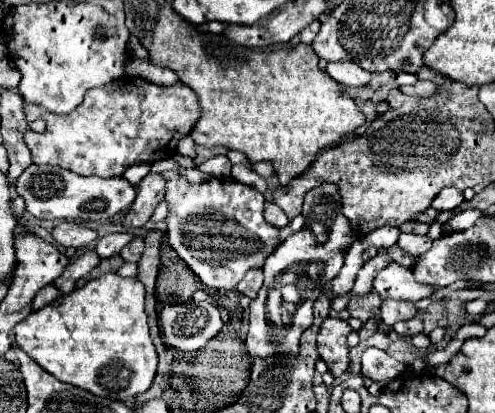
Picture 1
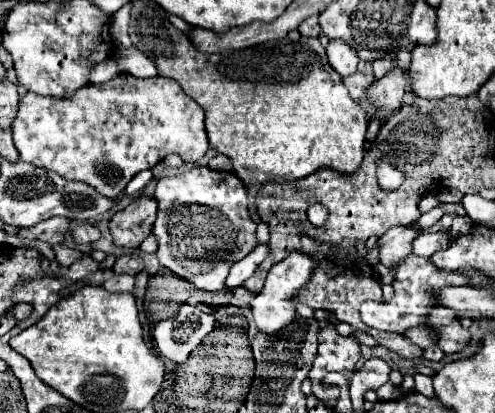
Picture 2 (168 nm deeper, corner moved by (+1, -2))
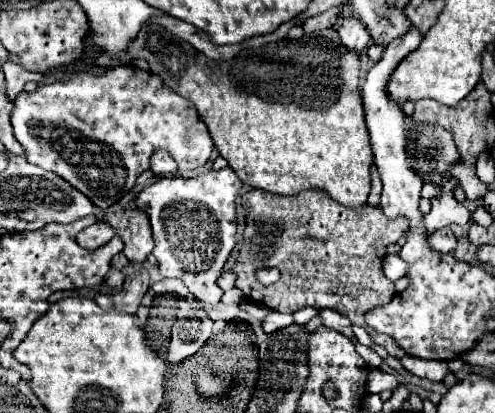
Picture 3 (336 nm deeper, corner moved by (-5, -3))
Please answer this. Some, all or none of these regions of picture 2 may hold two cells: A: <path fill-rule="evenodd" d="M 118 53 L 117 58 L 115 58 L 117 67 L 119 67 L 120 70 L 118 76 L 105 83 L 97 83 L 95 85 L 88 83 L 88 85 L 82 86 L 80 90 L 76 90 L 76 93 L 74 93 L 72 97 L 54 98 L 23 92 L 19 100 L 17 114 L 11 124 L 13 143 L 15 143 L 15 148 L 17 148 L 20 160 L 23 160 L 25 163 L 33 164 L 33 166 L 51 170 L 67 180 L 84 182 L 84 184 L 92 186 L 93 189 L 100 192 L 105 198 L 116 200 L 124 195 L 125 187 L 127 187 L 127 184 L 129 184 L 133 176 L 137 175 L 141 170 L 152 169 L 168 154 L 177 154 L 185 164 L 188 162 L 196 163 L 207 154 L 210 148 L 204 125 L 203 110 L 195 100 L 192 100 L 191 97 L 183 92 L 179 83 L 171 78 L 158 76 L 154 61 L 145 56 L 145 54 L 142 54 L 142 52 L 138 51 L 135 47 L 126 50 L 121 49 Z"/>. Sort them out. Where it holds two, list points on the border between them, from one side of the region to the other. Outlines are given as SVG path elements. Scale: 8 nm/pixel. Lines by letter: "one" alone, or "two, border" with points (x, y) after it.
A: two, border (120, 73), (127, 72), (139, 78), (157, 76)

